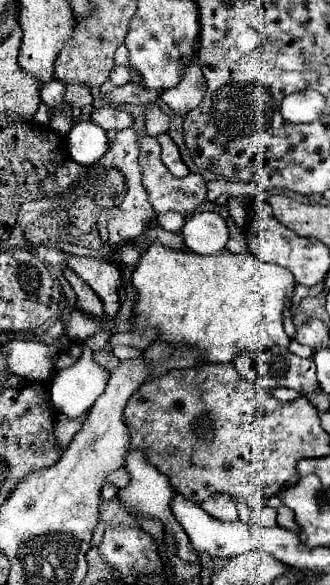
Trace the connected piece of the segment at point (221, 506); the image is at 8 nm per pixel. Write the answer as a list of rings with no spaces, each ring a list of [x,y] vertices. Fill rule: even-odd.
[[[209,496],[209,500],[201,502],[201,508],[219,520],[237,520],[235,500],[227,496]]]

